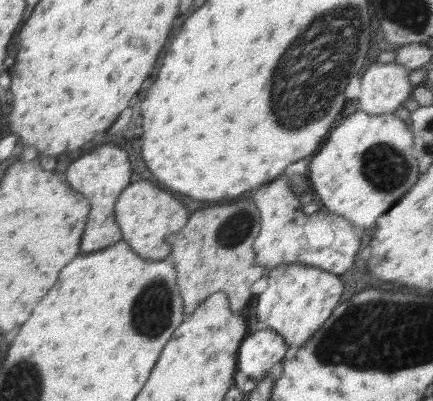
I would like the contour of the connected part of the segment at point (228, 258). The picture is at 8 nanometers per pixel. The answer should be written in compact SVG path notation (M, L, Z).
M252 198L234 199L228 205L214 205L196 211L176 233L168 235L170 257L178 273L178 289L182 291L184 311L190 315L209 295L216 291L227 293L230 309L240 311L252 297L250 287L267 274L264 266L255 264L252 247L260 231L260 214Z

